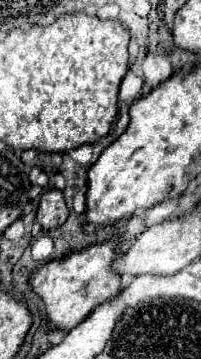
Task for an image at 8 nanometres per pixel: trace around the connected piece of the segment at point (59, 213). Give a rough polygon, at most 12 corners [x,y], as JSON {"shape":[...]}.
{"shape":[[61,190],[41,196],[35,222],[59,228],[69,216]]}

